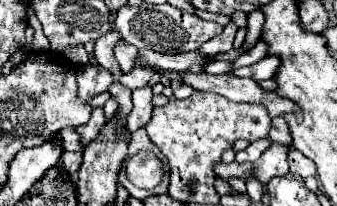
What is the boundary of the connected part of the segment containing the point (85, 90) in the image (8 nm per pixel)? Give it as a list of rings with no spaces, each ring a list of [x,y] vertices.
[[[85,65],[77,73],[77,85],[79,85],[79,97],[89,103],[91,97],[107,91],[107,87],[113,83],[113,75],[103,69],[101,65]]]

